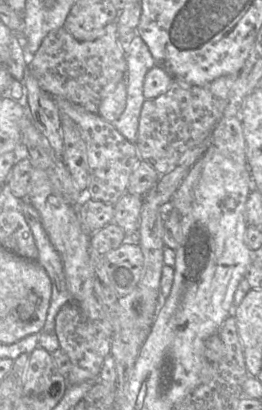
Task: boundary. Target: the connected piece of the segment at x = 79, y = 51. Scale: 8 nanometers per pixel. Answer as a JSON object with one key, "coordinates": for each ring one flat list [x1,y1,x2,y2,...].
{"coordinates":[[117,22,108,24,103,35,94,41,78,41,65,27,49,32,28,67,40,88,52,97,79,105,98,104,120,81,126,79,126,53,118,42]]}

